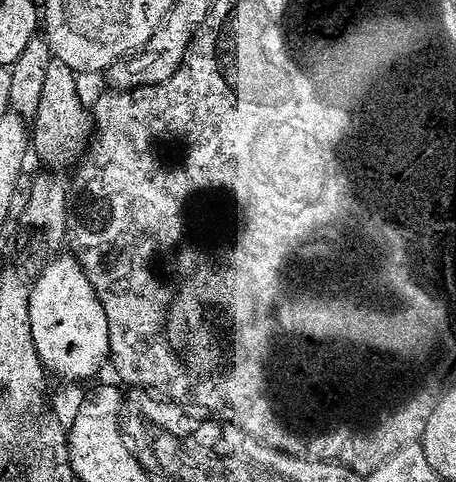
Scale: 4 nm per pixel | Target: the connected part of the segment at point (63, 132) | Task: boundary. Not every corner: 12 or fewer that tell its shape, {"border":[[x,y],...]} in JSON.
{"border":[[50,58],[32,154],[72,168],[93,133],[75,72]]}

